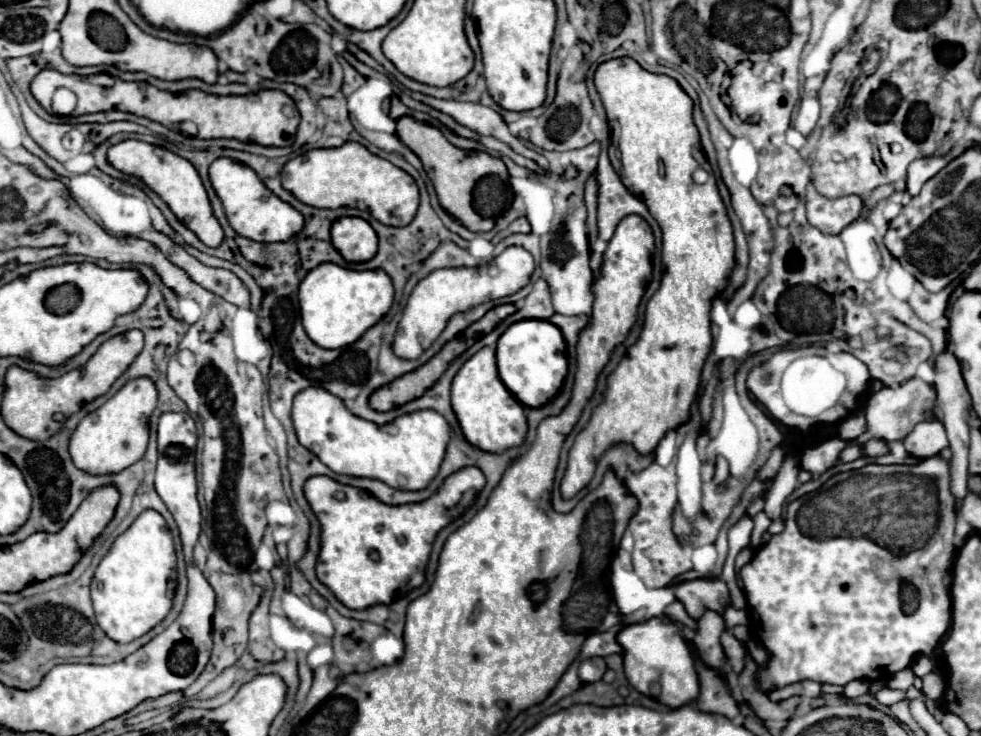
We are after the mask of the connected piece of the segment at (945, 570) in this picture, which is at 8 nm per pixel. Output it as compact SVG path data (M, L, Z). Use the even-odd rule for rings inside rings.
M931 456L915 466L877 466L867 464L851 474L921 474L935 482L939 488L939 525L937 532L927 542L925 548L914 550L906 556L896 556L885 548L879 548L867 538L831 538L831 540L811 540L805 538L796 522L804 499L799 498L787 506L784 530L771 536L771 540L759 548L749 564L741 568L743 590L749 604L751 626L761 632L761 644L769 652L769 666L759 668L761 690L769 692L775 686L787 686L801 680L829 682L845 686L851 680L883 680L891 678L895 672L913 664L917 656L931 656L939 640L945 636L951 624L951 564L955 556L953 540L957 511L955 496L949 488L949 462L941 456ZM902 582L913 584L918 591L919 605L913 614L903 614L900 590Z

